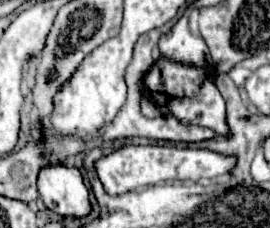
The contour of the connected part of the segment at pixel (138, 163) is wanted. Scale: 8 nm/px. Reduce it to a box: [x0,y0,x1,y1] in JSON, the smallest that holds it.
[96,146,232,196]

